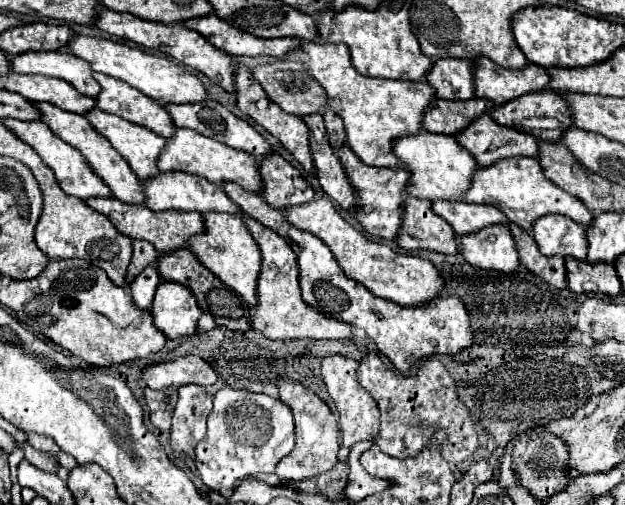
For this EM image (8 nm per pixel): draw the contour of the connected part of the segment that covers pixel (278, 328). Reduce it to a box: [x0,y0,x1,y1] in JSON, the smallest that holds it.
[246,217,350,339]

